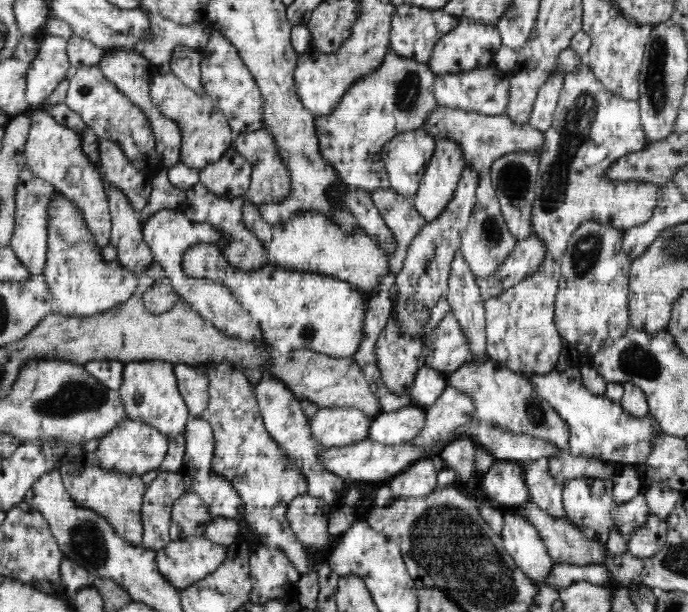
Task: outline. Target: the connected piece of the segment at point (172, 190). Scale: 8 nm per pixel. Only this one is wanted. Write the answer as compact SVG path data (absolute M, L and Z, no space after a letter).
M160 167L152 172L151 195L148 204L137 213L140 224L154 212L164 207L178 208L186 198L186 189L180 189L170 183L166 168Z

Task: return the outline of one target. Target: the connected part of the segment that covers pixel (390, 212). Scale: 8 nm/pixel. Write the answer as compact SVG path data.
M391 187L377 188L370 193L374 205L396 237L396 250L388 261L388 270L397 275L403 267L406 248L426 222L417 214L412 198L397 193Z

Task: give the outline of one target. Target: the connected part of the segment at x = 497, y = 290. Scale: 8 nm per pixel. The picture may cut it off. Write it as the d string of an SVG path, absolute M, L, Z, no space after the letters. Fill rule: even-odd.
M532 229L528 238L516 242L514 250L509 252L506 260L503 260L490 276L486 278L476 277L476 285L480 287L483 301L486 302L486 300L490 300L490 298L498 297L500 294L506 292L506 289L510 289L518 284L518 281L528 276L530 272L534 272L538 268L538 264L541 264L544 255L545 244L533 234Z

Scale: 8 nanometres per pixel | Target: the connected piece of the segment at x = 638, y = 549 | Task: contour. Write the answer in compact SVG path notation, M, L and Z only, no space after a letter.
M650 512L646 522L629 534L628 551L638 558L648 558L658 554L666 544L667 524L659 516Z

